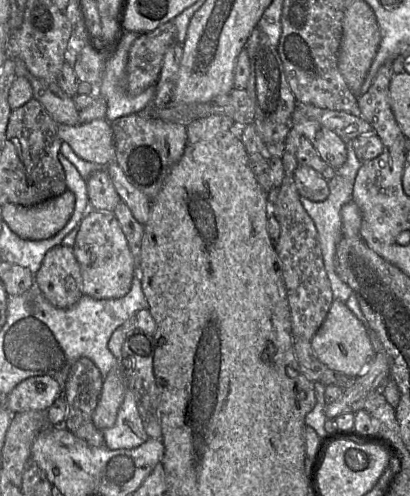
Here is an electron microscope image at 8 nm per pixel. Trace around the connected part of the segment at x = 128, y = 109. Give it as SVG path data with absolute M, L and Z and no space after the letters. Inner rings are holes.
M127 32L114 54L105 59L104 71L96 93L104 96L107 101L105 119L108 122L135 114L151 104L155 85L149 86L138 95L129 95L126 91L125 67L130 46L142 33Z

